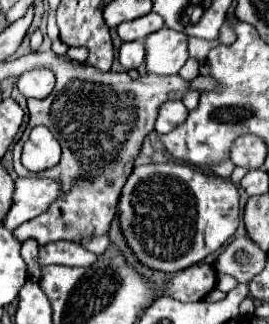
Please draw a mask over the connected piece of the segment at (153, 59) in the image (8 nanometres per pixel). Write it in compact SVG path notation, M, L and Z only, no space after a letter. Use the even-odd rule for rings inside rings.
M168 26L146 36L146 72L158 76L178 74L188 60L186 34L174 32Z

